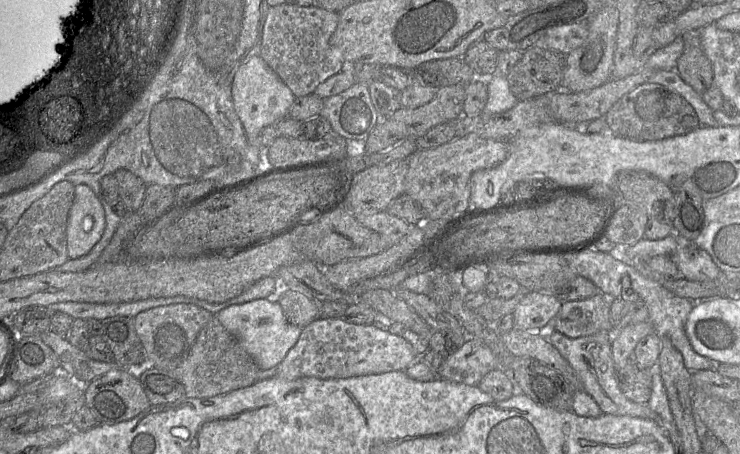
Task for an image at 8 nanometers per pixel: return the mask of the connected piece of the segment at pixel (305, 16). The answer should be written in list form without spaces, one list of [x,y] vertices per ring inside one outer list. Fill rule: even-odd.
[[[283,3],[269,8],[259,56],[296,98],[313,94],[321,83],[345,69],[342,53],[330,45],[338,17],[338,13],[315,5],[302,7]]]

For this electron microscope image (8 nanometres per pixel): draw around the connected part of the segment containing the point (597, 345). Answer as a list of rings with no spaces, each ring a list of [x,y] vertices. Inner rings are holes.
[[[547,324],[536,332],[552,344],[569,363],[581,382],[582,390],[595,400],[602,413],[649,419],[663,426],[660,416],[647,404],[635,403],[622,393],[613,361],[611,332],[601,331],[594,335],[570,338],[555,331],[552,324]]]

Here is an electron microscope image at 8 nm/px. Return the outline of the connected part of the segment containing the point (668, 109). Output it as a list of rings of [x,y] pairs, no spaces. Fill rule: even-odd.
[[[652,83],[641,84],[625,94],[608,110],[604,119],[612,135],[638,142],[683,135],[700,125],[694,109],[684,99]]]

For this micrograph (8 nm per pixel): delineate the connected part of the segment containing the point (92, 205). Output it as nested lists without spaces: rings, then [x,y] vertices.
[[[74,185],[74,198],[66,223],[68,258],[86,255],[100,240],[105,215],[98,196],[86,185]]]

